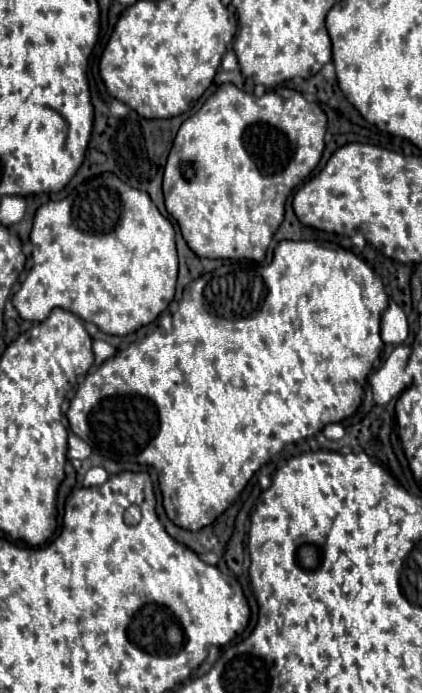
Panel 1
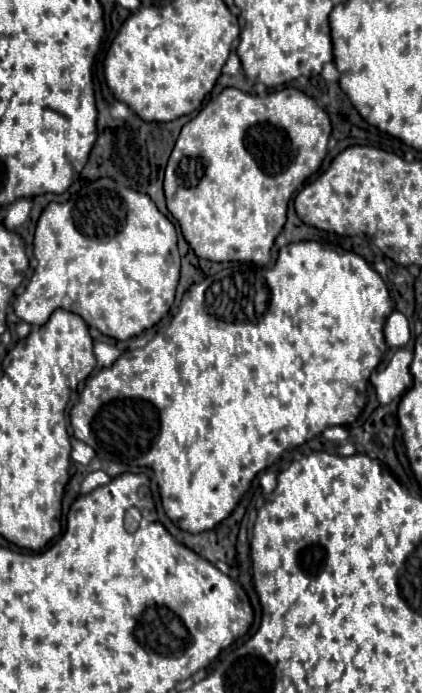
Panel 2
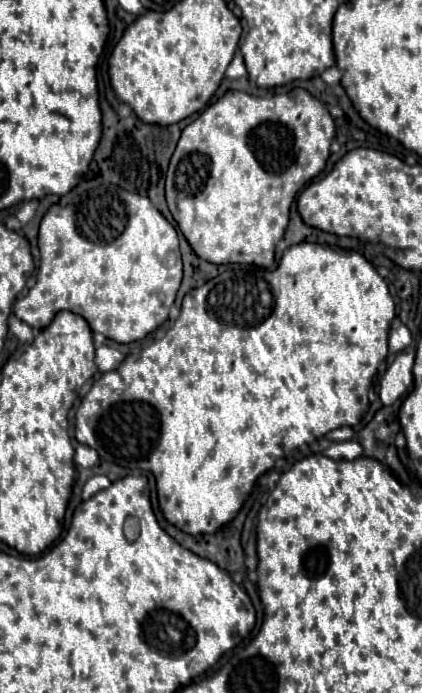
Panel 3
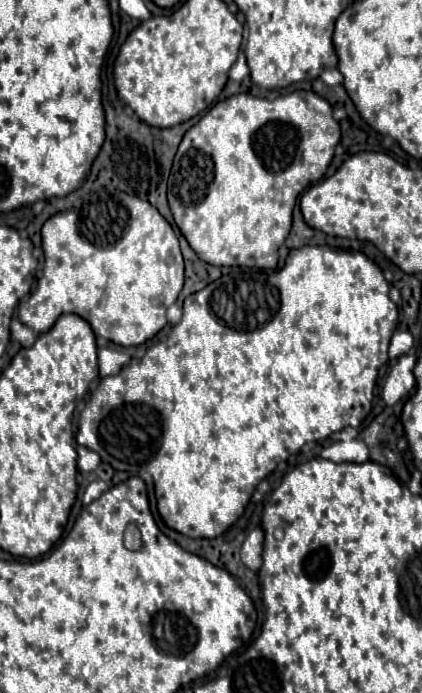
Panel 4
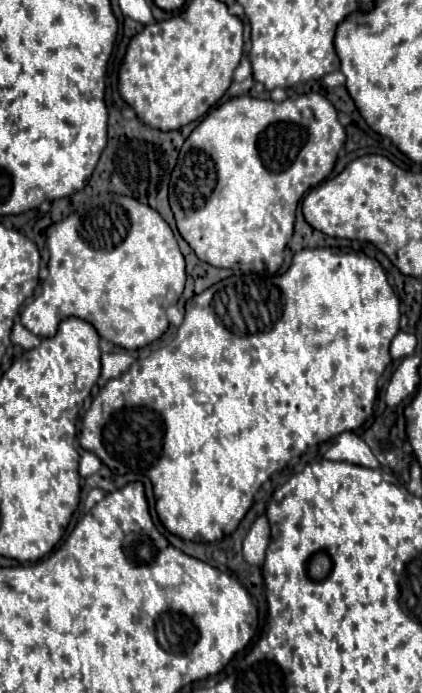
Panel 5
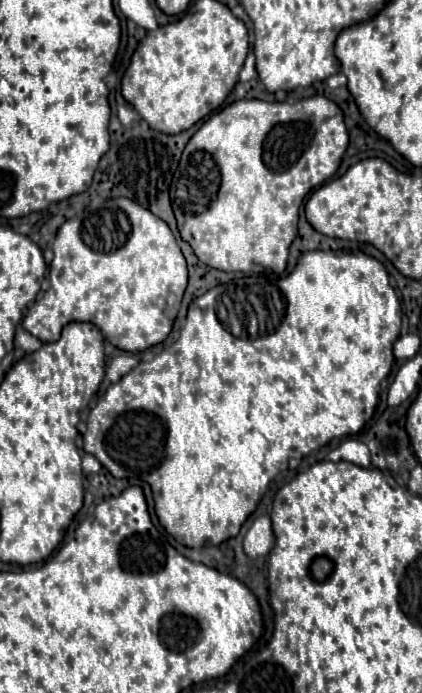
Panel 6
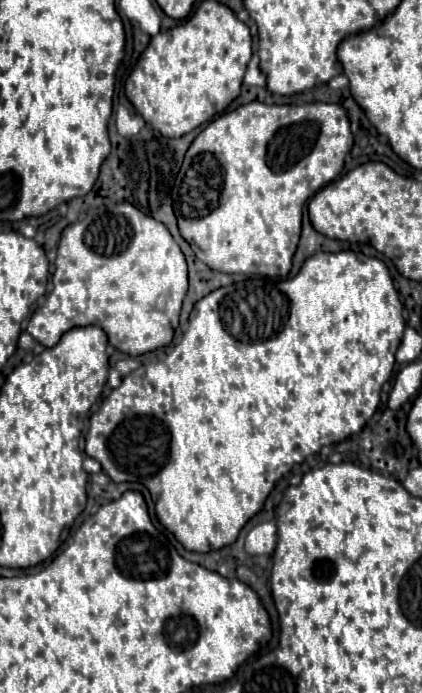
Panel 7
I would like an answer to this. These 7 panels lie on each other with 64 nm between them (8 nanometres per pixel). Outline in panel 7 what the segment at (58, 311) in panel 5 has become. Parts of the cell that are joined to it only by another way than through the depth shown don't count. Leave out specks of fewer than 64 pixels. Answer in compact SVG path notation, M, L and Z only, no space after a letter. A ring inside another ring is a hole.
M130 202L88 210L86 216L62 230L54 266L54 288L46 296L44 304L30 316L26 326L26 332L30 332L42 346L50 348L70 328L88 324L100 326L106 332L108 342L130 356L140 356L170 344L188 290L188 270L180 246L162 222L142 214Z

